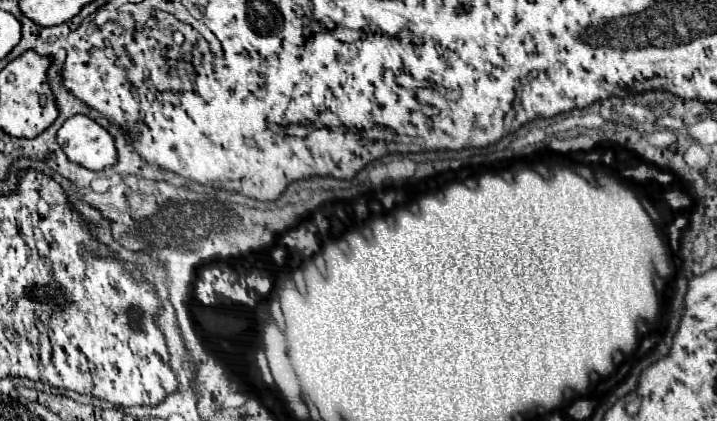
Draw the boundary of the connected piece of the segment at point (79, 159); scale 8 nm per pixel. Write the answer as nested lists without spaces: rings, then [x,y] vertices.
[[[74,115],[56,133],[56,141],[66,157],[90,171],[100,171],[116,163],[112,135],[86,115]]]

